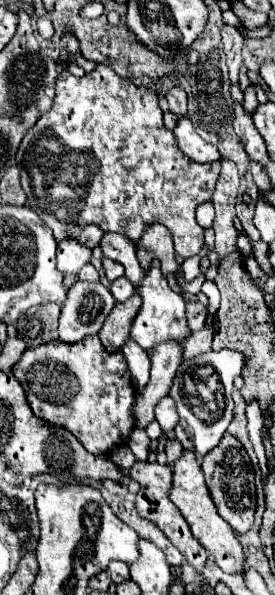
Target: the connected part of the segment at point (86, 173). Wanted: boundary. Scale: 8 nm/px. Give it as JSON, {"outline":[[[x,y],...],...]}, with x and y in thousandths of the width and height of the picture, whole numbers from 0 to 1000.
{"outline":[[[364,108],[298,131],[262,128],[247,118],[218,121],[196,175],[87,229],[58,272],[80,286],[102,346],[189,383],[204,403],[284,400],[313,376],[356,376],[378,390],[436,390],[502,407],[531,376],[582,373],[625,390],[647,430],[713,430],[742,413],[742,383],[713,373],[705,356],[720,343],[771,336],[800,272],[713,276],[684,269],[640,249],[633,225],[589,205],[575,158],[429,128],[393,111]]]}

